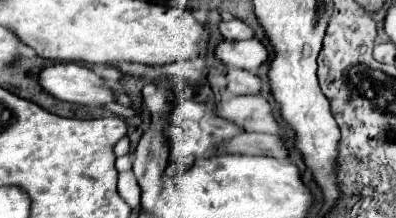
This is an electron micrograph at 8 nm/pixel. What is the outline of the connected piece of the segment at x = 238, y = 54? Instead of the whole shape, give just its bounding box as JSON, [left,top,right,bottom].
[213,39,269,73]

